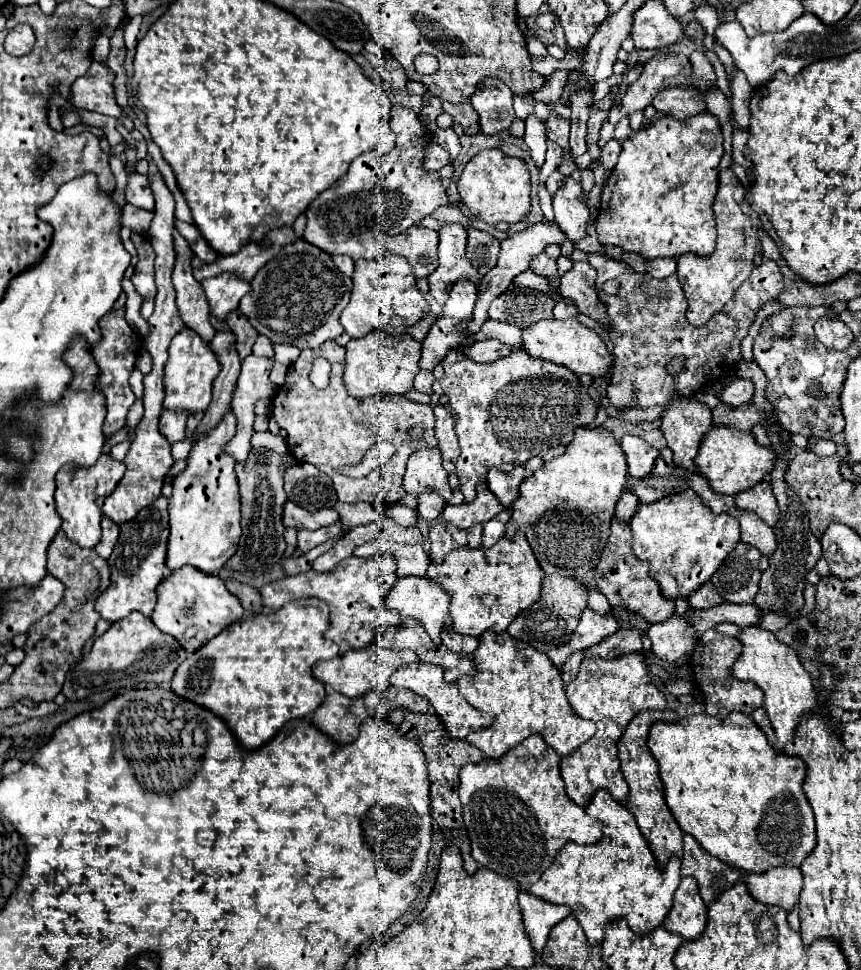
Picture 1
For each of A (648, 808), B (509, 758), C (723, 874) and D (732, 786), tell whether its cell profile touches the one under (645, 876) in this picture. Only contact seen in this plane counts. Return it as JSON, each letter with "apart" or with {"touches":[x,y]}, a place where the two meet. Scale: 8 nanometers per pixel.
{"A":{"touches":[647,841]},"B":{"touches":[575,843]},"C":{"touches":[679,868]},"D":"apart"}

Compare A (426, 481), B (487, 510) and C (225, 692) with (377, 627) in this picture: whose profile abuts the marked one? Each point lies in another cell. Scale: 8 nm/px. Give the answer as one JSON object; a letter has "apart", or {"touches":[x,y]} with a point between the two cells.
{"A":"apart","B":"apart","C":{"touches":[328,616]}}

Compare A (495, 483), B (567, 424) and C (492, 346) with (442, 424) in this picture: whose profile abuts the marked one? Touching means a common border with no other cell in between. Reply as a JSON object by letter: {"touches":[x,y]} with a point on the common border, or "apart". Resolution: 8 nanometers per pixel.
{"A":"apart","B":{"touches":[459,446]},"C":"apart"}

